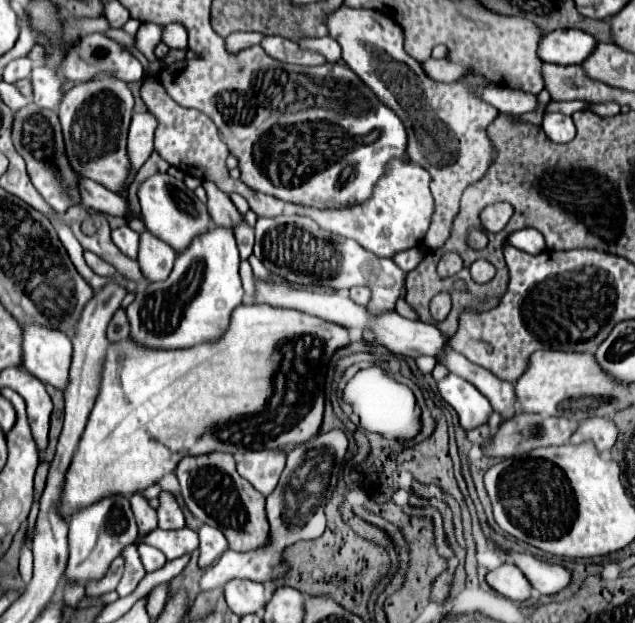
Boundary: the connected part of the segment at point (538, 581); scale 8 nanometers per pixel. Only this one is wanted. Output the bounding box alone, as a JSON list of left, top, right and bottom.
[503,550,569,594]

